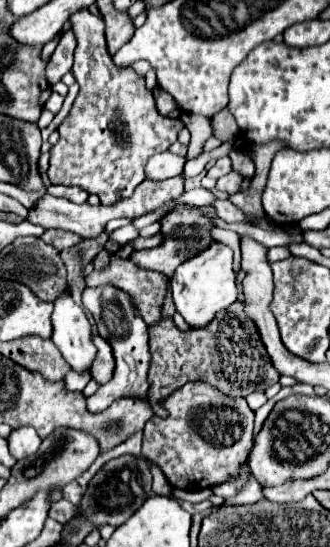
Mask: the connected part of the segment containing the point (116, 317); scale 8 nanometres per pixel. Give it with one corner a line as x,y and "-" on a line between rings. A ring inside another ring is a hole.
102,285
102,287
86,287
82,293
84,307
92,313
98,335
106,339
116,353
116,369
112,379
102,385
92,397
86,399
92,413
100,413
107,409
115,400
122,397
134,397
148,401
148,369
151,361
148,351
148,325
142,321
142,317
136,311
136,305
132,303
130,295
122,289
116,289
114,285

